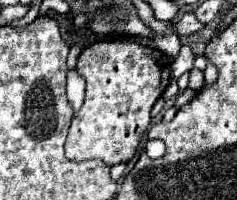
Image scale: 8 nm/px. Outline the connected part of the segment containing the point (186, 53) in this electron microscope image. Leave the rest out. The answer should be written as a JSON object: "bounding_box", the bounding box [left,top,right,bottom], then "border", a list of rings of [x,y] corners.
{"bounding_box":[172,43,194,79],"border":[[[184,43],[184,45],[182,45],[182,51],[180,51],[180,55],[178,55],[178,59],[172,63],[172,77],[178,79],[182,73],[193,69],[193,62],[194,54],[192,49],[188,46],[188,43]]]}

